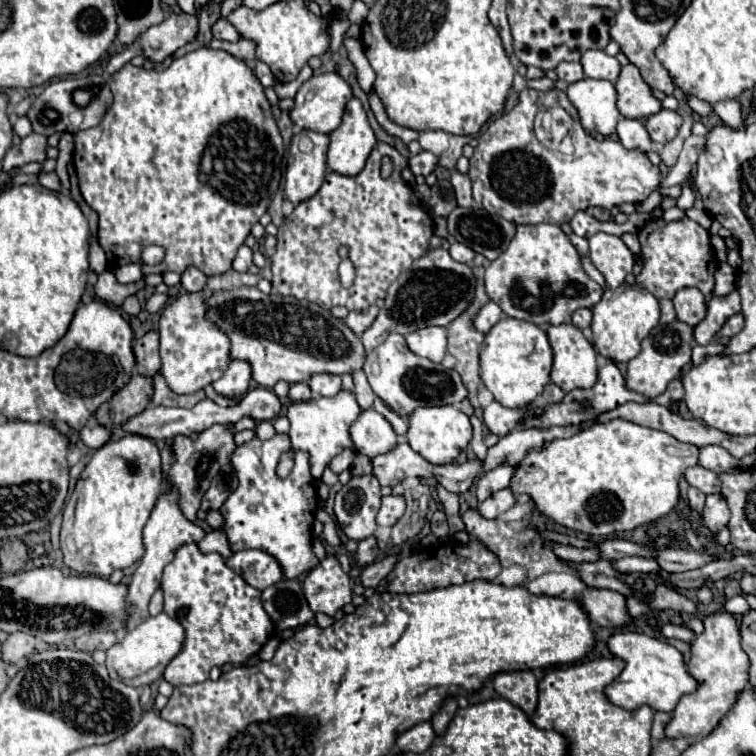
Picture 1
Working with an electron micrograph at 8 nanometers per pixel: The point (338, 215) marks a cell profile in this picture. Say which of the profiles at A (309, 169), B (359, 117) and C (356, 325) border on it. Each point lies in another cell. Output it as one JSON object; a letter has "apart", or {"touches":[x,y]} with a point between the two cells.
{"A":{"touches":[316,192]},"B":{"touches":[359,171]},"C":{"touches":[362,310]}}

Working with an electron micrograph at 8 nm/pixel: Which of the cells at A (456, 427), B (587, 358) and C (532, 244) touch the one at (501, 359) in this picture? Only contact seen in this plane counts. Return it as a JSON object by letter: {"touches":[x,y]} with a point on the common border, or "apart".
{"A":"apart","B":{"touches":[551,350]},"C":{"touches":[524,320]}}

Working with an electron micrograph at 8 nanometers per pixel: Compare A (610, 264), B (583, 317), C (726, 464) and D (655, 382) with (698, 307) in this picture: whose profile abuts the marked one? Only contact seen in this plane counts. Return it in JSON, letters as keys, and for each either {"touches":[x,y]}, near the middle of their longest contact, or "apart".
{"A":"apart","B":"apart","C":"apart","D":{"touches":[685,322]}}

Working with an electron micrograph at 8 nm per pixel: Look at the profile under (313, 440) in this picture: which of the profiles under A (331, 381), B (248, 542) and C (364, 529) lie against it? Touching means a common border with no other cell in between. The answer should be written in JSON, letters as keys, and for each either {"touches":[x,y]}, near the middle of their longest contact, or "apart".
{"A":{"touches":[328,396]},"B":{"touches":[308,462]},"C":"apart"}

